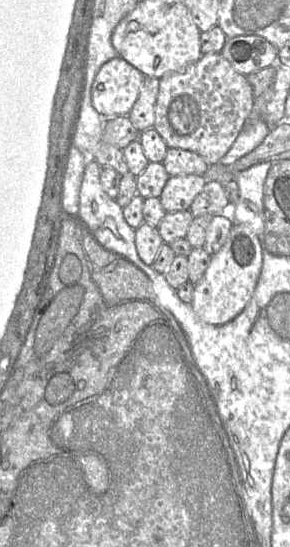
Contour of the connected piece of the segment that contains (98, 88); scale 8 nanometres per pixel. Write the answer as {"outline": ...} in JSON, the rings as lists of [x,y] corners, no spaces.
{"outline":[[[122,57],[106,62],[95,77],[92,104],[107,119],[128,116],[143,86],[145,75]]]}

